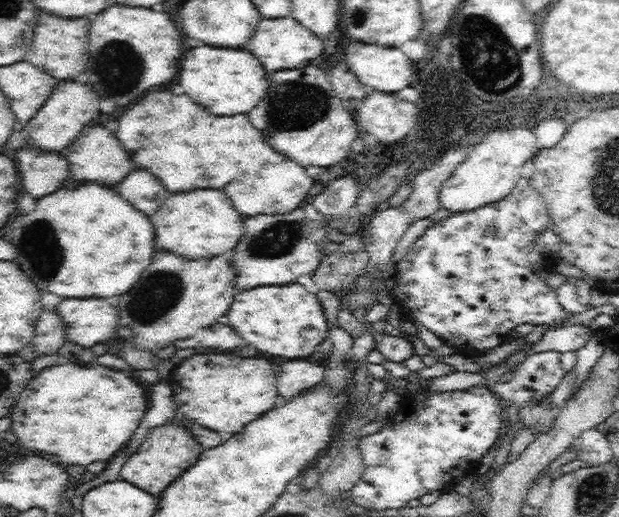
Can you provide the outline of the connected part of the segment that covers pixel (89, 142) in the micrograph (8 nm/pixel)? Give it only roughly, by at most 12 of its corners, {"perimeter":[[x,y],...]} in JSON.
{"perimeter":[[107,126],[68,146],[72,182],[114,186],[135,168]]}

